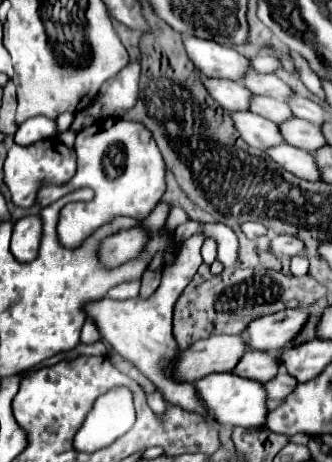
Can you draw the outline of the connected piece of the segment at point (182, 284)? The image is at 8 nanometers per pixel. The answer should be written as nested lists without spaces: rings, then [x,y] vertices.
[[[193,235],[183,243],[173,263],[169,263],[167,267],[161,267],[161,285],[151,297],[147,299],[135,297],[135,299],[125,299],[125,301],[115,301],[115,299],[105,297],[101,303],[89,305],[89,319],[97,323],[101,335],[111,343],[111,347],[121,357],[131,361],[159,389],[159,393],[169,405],[181,407],[183,411],[189,411],[189,413],[197,413],[207,423],[217,427],[209,409],[205,407],[205,403],[201,403],[201,397],[197,395],[195,385],[189,381],[173,379],[173,365],[179,355],[179,345],[173,337],[173,307],[177,299],[181,297],[183,289],[189,285],[189,281],[197,273],[199,265],[203,263],[199,255],[203,241],[205,241],[203,235]]]

